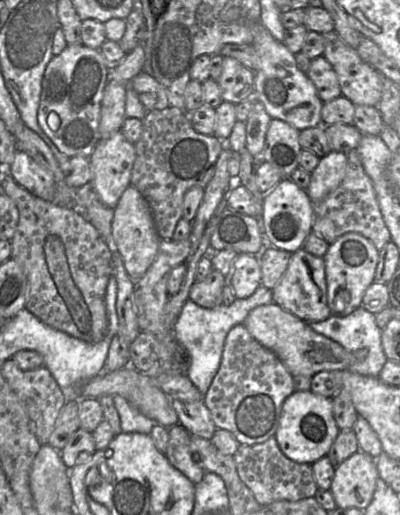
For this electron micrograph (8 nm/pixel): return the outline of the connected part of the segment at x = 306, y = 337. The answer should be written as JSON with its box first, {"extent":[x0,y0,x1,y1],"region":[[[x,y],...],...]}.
{"extent":[243,302,368,378],"region":[[[273,302],[254,308],[243,325],[255,340],[281,360],[292,376],[301,375],[312,378],[320,371],[348,370],[352,364],[365,359],[368,354],[367,349],[355,352],[345,350],[340,344],[316,333],[308,323]]]}

